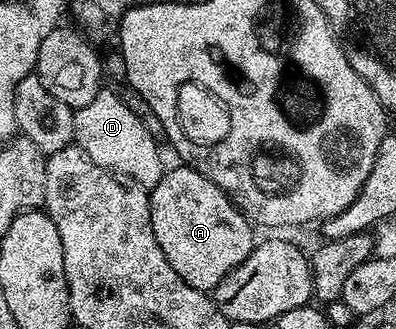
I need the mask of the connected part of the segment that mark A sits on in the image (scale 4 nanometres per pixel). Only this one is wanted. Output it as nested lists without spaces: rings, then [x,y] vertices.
[[[186,164],[163,173],[160,182],[149,190],[149,197],[153,236],[157,236],[169,268],[193,288],[214,291],[216,284],[257,245],[256,231],[247,215],[213,180]]]

